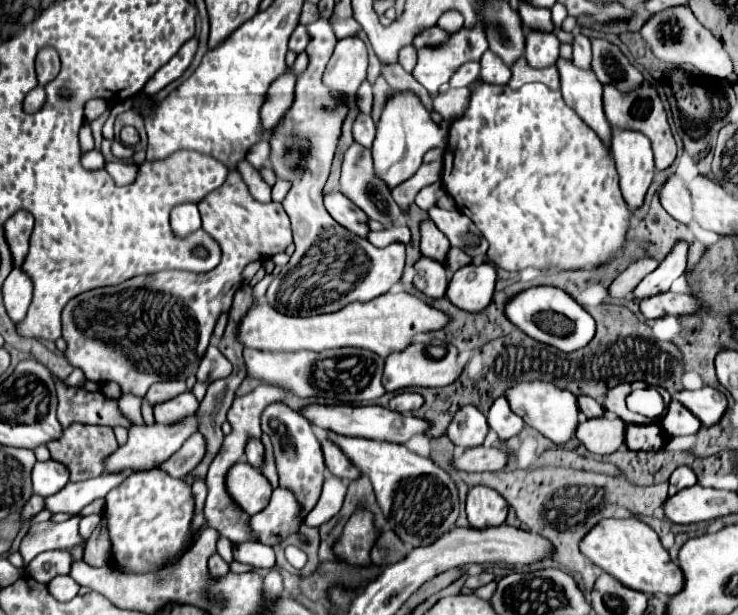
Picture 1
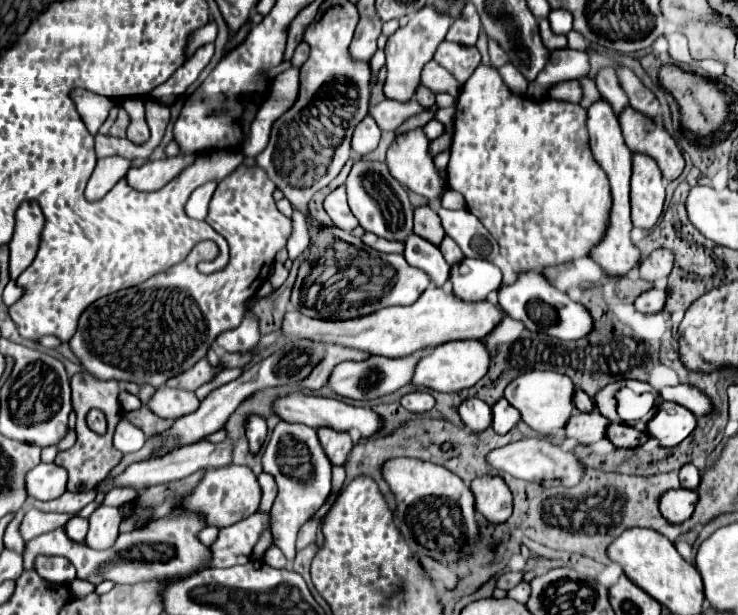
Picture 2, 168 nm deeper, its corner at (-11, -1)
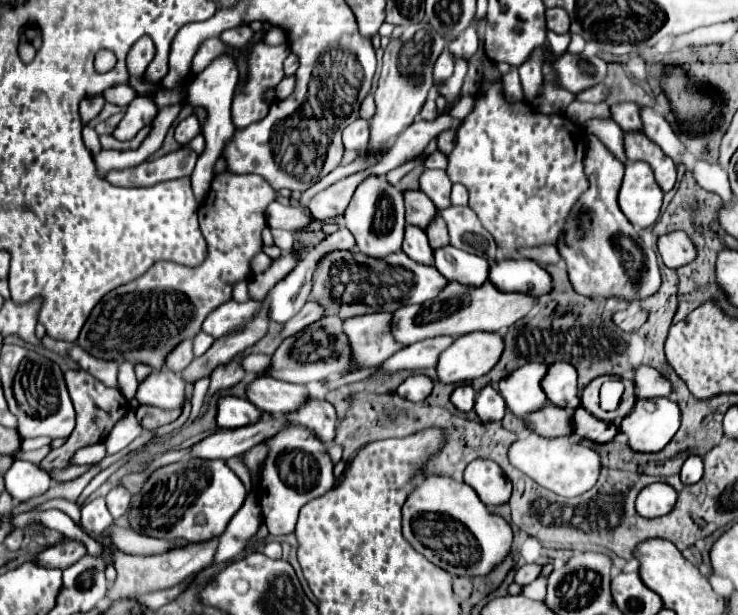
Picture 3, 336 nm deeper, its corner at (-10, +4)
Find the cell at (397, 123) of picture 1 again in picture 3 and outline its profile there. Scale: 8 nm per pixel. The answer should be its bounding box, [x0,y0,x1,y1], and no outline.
[420,169,452,209]

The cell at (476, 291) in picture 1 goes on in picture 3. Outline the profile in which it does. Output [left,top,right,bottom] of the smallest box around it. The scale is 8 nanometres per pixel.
[434,245,488,285]

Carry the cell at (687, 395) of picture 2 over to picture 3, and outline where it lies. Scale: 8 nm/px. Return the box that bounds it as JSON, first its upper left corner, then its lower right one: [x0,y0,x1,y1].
[634,365,672,399]

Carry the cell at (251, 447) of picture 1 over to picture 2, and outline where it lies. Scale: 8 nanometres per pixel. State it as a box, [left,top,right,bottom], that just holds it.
[247,416,267,454]

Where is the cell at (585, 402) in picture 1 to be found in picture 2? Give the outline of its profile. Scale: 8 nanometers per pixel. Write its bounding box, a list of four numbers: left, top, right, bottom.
[575,390,595,412]

